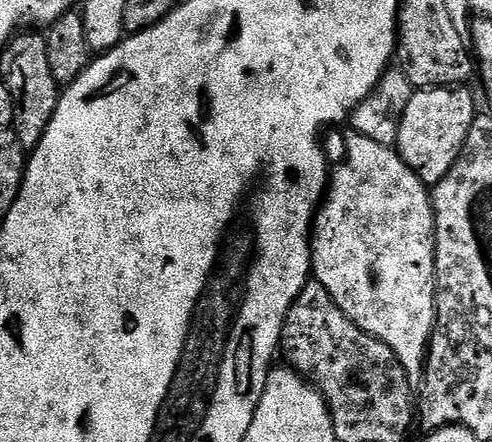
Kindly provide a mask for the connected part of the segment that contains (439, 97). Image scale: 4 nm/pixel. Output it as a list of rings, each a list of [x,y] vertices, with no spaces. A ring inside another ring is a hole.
[[[466,85],[424,87],[415,90],[412,101],[408,101],[408,109],[404,109],[396,150],[408,169],[412,169],[412,173],[416,173],[427,188],[433,189],[445,177],[448,169],[456,165],[464,149],[464,141],[468,141],[468,129],[472,129],[476,114],[474,95],[470,89]]]

